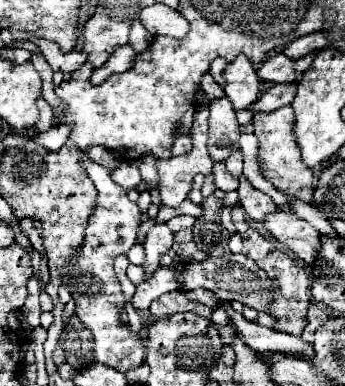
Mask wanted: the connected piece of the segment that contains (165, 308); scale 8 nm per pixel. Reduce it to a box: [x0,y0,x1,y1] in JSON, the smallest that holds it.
[149,289,213,317]

